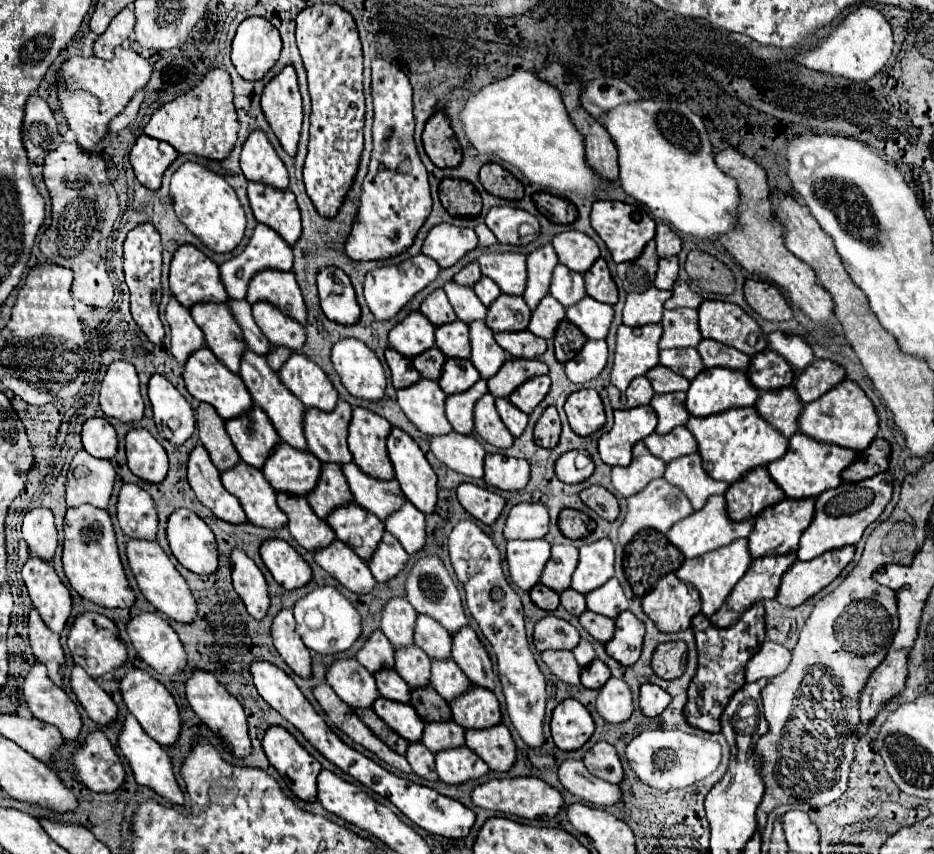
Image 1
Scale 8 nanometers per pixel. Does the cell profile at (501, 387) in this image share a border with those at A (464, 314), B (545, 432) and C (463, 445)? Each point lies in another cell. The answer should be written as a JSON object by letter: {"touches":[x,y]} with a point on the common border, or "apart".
{"A":"apart","B":"apart","C":"apart"}

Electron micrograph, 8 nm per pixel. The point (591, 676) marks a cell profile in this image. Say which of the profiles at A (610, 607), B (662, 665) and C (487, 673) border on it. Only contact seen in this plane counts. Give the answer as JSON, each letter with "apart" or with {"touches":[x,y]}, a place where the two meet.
{"A":"apart","B":"apart","C":"apart"}

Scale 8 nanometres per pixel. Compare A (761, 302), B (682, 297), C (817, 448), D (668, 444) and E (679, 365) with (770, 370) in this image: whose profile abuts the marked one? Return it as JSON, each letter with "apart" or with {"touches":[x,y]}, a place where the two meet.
{"A":"apart","B":"apart","C":"apart","D":"apart","E":"apart"}

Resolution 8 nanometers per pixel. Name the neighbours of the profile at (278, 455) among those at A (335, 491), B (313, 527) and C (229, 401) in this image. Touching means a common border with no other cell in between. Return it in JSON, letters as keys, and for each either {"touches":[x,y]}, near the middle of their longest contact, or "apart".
{"A":{"touches":[317,481]},"B":{"touches":[291,493]},"C":"apart"}

